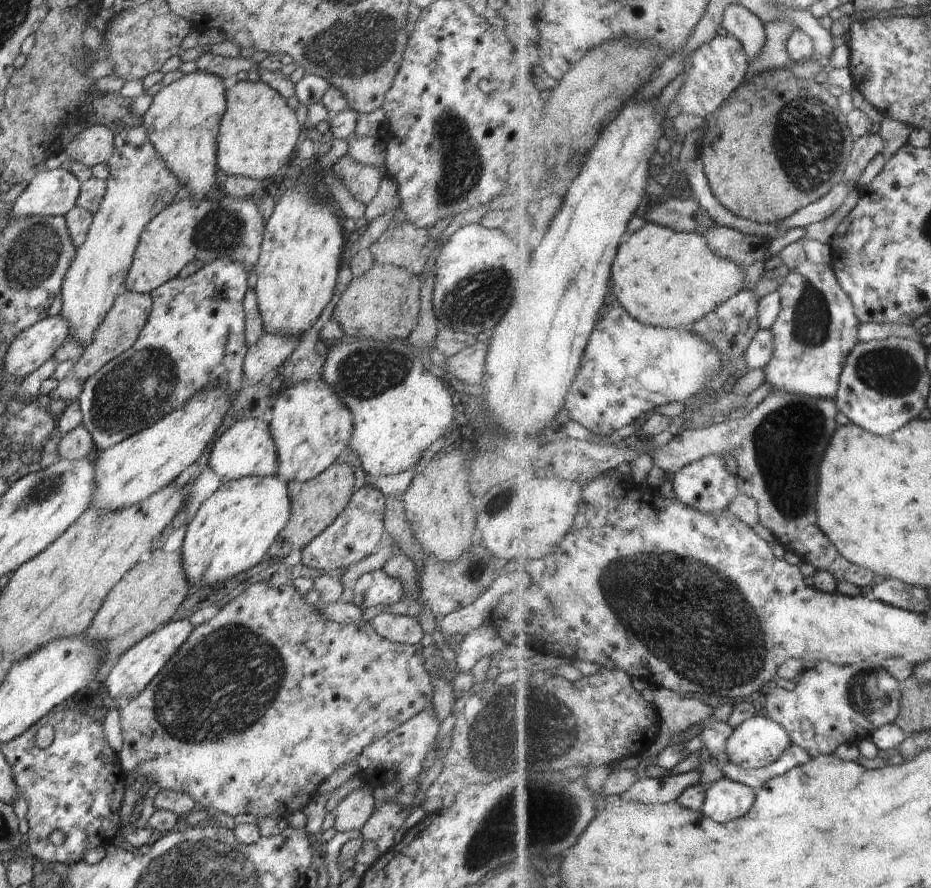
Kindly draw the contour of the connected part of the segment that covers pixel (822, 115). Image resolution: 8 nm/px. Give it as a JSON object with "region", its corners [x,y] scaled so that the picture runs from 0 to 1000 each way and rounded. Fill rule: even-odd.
{"region":[[[831,77],[810,86],[762,134],[765,144],[754,171],[767,218],[791,243],[815,251],[836,252],[892,218],[907,203],[919,162],[900,109],[886,95],[855,87],[850,77]]]}

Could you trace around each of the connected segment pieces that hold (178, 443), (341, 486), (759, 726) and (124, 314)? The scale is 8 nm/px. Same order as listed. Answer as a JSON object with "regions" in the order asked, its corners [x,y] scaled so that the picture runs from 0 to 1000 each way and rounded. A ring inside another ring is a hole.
{"regions":[[[[237,435],[211,441],[195,459],[185,462],[168,477],[114,507],[102,509],[101,554],[97,570],[116,577],[133,574],[180,547],[204,523],[215,516],[220,502],[230,493],[249,453],[247,444],[243,444]]],[[[359,521],[331,543],[308,543],[311,561],[311,583],[305,597],[298,601],[290,615],[286,631],[293,632],[309,626],[314,619],[324,619],[336,606],[359,588],[360,583],[374,570],[380,553],[380,529],[374,523]]],[[[826,806],[806,809],[789,822],[782,833],[782,851],[805,868],[836,858],[853,838],[849,824]]],[[[132,325],[124,336],[122,345],[114,354],[110,365],[103,369],[99,387],[93,390],[91,395],[79,407],[75,423],[81,423],[87,429],[95,428],[110,412],[135,396],[141,390],[144,390],[146,382],[160,358],[163,341],[162,331],[150,331]]]]}

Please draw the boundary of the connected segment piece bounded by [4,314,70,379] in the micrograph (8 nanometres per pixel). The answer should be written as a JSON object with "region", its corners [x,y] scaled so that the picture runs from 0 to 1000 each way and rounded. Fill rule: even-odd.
{"region":[[[63,354],[46,358],[30,372],[25,372],[11,385],[4,401],[4,421],[28,426],[67,390],[75,369]]]}

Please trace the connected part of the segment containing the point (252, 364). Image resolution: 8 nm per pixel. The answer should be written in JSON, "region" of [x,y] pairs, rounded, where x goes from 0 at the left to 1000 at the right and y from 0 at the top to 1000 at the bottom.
{"region":[[[282,375],[281,381],[271,390],[265,391],[265,398],[261,405],[261,430],[260,435],[277,432],[290,417],[296,417],[307,405],[316,393],[320,390],[321,381],[316,378],[301,378],[301,376]]]}

